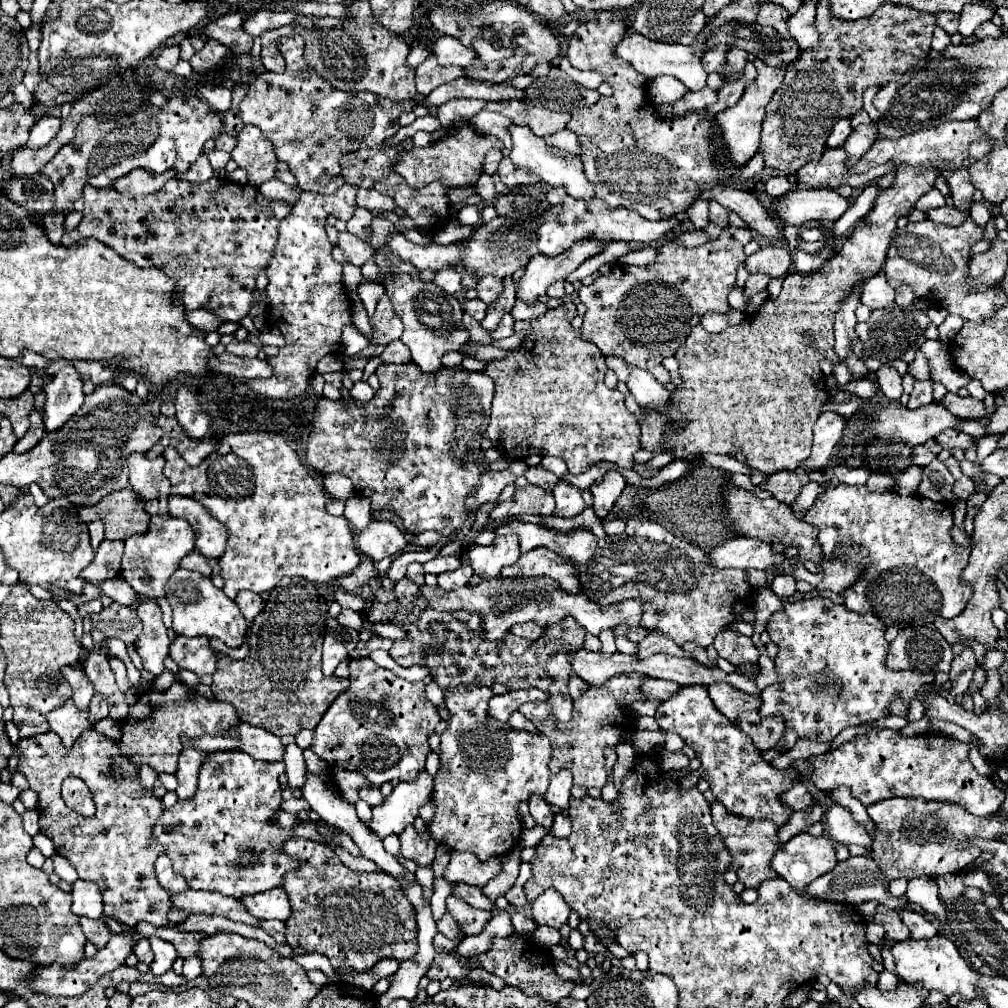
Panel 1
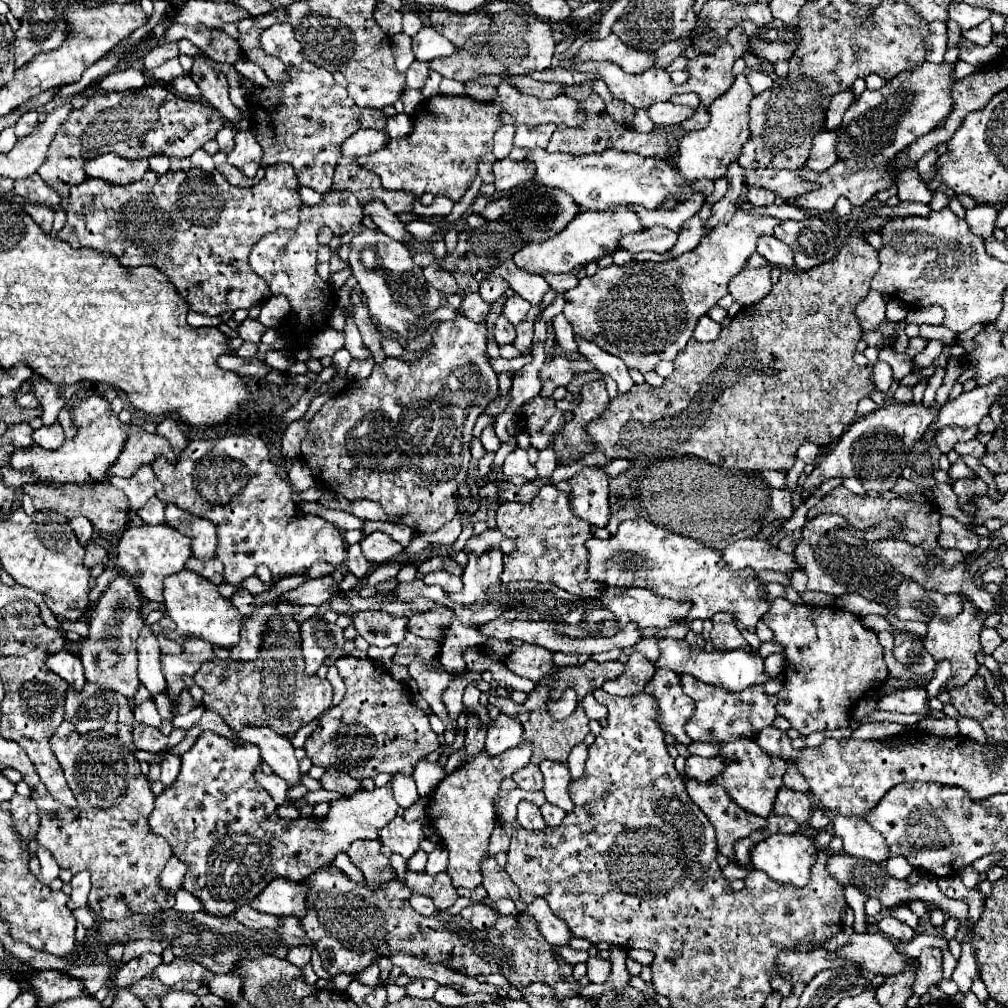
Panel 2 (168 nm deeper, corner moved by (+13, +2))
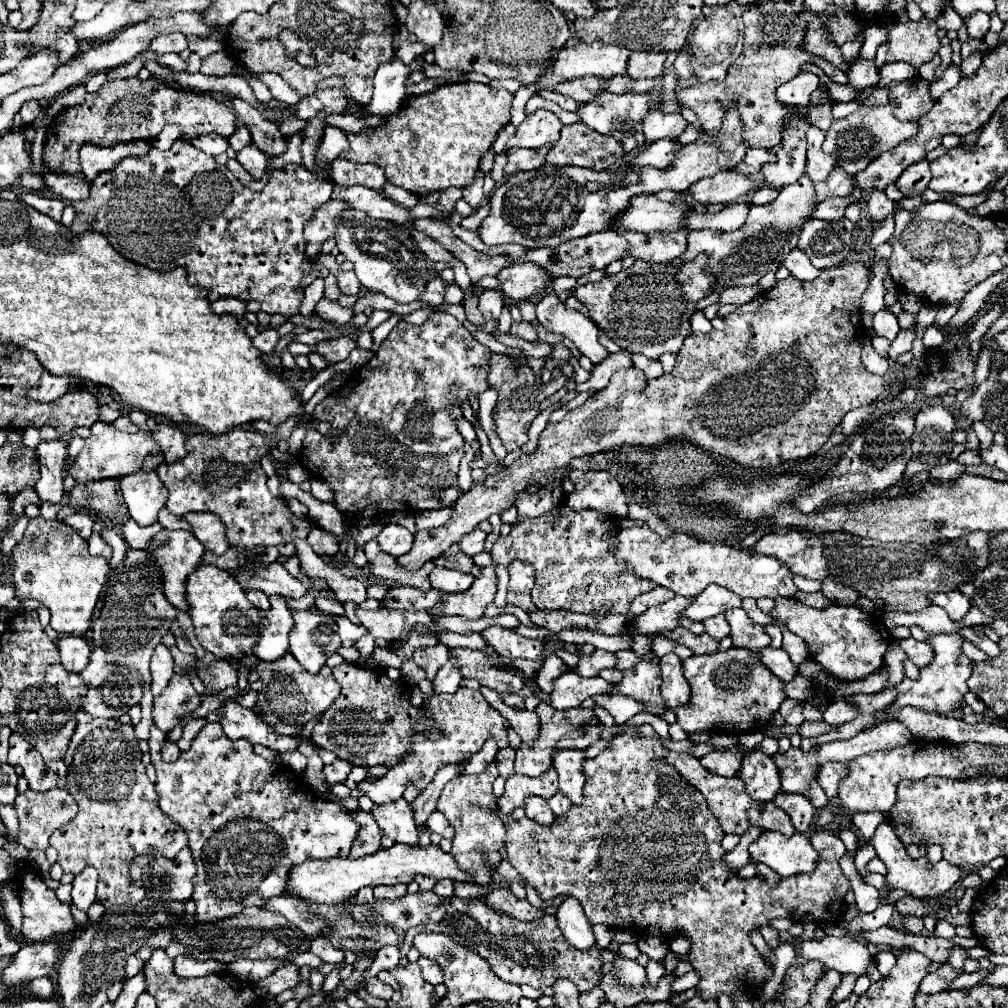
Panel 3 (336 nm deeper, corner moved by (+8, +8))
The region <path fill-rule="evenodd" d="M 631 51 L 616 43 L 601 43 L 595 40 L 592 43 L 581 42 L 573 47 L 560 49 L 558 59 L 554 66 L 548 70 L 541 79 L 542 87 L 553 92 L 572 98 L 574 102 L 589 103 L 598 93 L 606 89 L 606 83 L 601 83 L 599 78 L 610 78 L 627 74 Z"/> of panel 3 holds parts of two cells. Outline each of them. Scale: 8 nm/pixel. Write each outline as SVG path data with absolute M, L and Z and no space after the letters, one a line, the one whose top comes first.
M581 42L560 49L554 66L541 79L542 87L551 90L555 83L596 76L610 78L627 74L631 51L616 43Z
M596 76L577 77L576 79L555 83L553 92L572 98L574 102L589 103L598 93L606 89L606 83L601 83Z

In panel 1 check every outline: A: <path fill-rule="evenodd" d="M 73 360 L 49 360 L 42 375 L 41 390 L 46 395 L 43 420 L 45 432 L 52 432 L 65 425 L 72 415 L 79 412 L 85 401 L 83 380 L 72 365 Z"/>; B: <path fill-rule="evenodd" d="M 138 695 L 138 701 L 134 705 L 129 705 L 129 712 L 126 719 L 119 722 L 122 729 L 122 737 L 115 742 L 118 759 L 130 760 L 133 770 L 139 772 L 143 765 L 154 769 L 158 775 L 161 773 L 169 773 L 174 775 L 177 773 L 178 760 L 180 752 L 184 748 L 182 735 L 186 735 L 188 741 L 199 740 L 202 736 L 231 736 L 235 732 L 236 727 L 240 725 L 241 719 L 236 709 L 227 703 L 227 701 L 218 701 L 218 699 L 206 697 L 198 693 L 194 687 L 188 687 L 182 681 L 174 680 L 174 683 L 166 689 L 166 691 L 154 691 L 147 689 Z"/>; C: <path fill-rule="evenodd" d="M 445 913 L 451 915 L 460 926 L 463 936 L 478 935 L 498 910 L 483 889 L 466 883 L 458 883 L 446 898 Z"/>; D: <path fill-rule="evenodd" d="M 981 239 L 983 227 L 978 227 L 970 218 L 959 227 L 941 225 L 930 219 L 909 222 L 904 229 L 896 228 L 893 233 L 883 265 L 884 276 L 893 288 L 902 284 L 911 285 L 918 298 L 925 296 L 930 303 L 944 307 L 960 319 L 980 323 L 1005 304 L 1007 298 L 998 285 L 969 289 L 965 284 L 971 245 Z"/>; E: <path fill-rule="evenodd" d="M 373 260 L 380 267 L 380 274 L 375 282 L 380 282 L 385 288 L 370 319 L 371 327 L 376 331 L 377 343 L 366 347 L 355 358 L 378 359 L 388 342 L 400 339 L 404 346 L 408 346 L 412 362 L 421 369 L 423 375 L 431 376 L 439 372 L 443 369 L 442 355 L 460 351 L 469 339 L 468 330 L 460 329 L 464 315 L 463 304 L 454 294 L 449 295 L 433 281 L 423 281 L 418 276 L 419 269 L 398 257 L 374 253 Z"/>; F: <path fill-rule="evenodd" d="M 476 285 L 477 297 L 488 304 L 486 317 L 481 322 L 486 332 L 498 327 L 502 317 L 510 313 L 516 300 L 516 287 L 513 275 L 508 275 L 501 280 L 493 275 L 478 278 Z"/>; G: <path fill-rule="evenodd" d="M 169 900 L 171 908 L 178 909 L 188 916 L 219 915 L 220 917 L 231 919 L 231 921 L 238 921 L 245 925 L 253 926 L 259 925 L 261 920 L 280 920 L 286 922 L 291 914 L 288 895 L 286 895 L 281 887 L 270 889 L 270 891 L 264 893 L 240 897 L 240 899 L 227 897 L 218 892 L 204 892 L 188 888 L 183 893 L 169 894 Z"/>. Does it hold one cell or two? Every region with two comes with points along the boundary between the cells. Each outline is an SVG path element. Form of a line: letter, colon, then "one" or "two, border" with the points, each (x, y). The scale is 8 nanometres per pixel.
A: one
B: one
C: two, border (451, 893), (457, 894), (476, 908), (485, 909), (492, 913)
D: one
E: two, border (385, 292), (392, 308), (402, 323), (400, 338)
F: two, border (503, 280), (499, 295), (488, 304)
G: two, border (238, 899), (248, 911), (259, 921)

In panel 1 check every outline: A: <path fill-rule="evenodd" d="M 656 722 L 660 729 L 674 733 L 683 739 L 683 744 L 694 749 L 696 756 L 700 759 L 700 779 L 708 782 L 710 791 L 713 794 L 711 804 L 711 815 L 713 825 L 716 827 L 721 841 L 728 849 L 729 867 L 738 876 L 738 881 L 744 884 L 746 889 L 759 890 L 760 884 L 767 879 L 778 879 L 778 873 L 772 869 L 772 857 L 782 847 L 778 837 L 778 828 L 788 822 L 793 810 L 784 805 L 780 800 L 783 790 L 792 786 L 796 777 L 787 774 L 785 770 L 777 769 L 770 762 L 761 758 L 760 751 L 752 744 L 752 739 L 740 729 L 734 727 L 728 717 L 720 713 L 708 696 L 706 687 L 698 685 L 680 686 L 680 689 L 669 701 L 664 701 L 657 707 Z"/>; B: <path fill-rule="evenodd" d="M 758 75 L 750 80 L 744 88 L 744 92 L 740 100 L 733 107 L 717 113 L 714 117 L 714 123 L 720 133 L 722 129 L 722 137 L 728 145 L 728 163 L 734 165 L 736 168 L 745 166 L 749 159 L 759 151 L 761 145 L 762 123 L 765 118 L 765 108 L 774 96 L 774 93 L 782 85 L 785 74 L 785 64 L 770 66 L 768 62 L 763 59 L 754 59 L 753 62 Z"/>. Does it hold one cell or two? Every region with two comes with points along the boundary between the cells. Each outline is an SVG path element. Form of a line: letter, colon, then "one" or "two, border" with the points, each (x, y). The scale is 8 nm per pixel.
A: two, border (713, 799), (716, 799), (733, 815), (746, 819), (768, 819), (777, 828)
B: one

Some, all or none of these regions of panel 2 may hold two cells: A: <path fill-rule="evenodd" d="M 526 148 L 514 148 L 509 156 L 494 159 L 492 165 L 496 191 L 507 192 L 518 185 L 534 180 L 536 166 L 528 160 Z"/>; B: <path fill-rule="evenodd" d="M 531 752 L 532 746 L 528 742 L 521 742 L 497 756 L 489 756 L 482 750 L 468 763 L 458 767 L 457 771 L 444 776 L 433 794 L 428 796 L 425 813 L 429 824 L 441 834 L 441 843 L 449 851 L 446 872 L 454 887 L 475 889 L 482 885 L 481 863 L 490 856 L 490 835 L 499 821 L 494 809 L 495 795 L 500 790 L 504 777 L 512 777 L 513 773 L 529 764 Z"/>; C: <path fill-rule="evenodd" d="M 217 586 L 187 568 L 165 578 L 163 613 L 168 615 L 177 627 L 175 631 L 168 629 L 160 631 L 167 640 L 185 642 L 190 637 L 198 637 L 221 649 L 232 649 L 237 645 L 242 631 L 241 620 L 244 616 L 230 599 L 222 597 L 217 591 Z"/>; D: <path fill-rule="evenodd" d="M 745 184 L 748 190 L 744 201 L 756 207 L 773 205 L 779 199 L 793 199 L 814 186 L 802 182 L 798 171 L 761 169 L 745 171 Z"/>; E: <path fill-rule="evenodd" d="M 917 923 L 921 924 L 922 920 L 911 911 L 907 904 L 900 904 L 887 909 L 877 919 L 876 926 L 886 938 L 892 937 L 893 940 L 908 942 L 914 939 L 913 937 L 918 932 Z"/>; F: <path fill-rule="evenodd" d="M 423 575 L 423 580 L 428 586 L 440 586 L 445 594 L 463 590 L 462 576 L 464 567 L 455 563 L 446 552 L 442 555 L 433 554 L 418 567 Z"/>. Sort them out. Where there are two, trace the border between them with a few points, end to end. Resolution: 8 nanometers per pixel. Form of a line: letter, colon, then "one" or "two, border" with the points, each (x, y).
A: one
B: one
C: one
D: two, border (748, 188), (755, 186), (768, 190), (777, 200)
E: two, border (886, 912), (901, 920), (916, 930)
F: two, border (425, 575), (433, 570), (441, 569), (461, 576)

